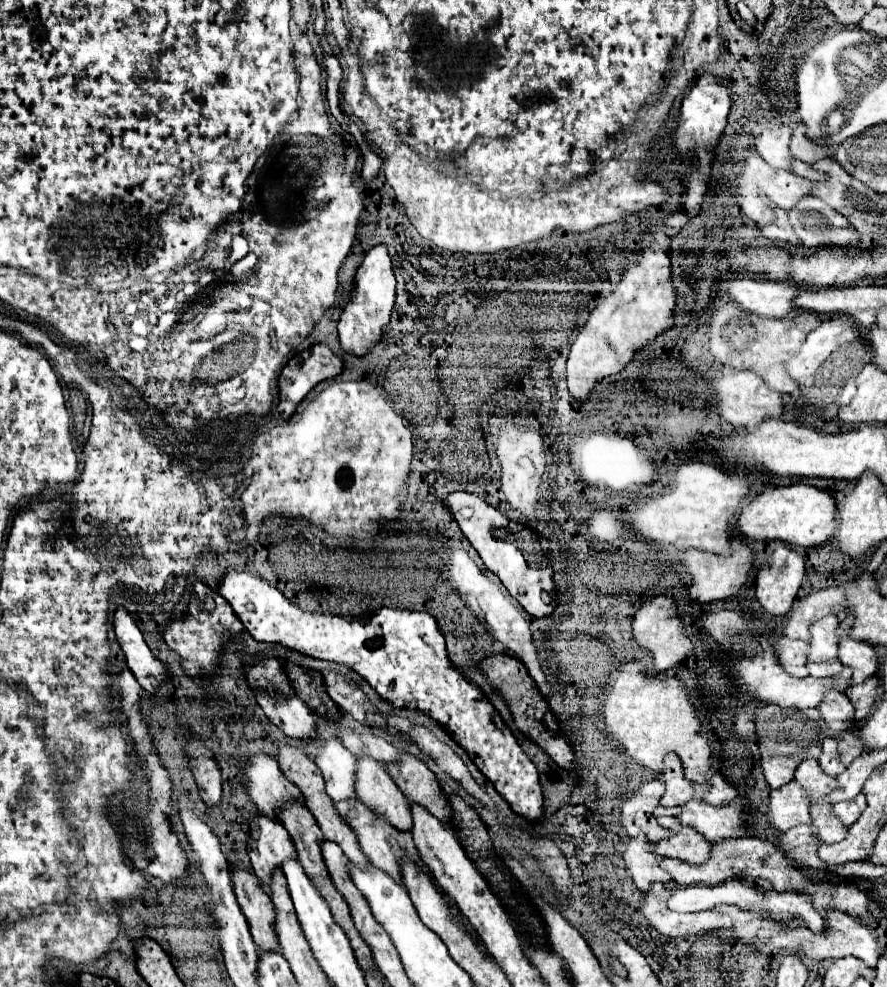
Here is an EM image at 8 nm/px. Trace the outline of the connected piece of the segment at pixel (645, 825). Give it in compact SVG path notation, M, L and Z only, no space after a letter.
M645 813L645 815L647 815L647 817L641 817L641 819L637 819L637 817L635 817L635 821L633 821L635 831L633 831L631 835L645 833L645 835L649 837L649 841L653 841L653 843L657 843L657 841L667 839L667 837L671 837L671 835L673 835L673 831L663 829L663 827L655 821L655 817L649 817L649 813Z

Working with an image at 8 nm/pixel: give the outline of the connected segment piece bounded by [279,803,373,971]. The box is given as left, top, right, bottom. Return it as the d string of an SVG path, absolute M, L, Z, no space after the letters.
M287 803L285 809L279 811L279 821L281 821L283 827L289 831L291 839L293 839L293 843L295 843L295 847L297 847L299 863L303 865L307 877L313 881L313 885L317 887L317 891L321 893L321 897L327 901L329 909L333 911L333 919L337 921L337 925L341 925L341 929L343 929L345 935L349 937L359 967L361 967L363 971L371 971L371 969L373 969L373 957L371 957L371 953L369 953L369 947L365 945L365 941L361 941L361 935L357 933L357 929L355 929L355 925L353 925L353 919L351 919L351 915L349 915L349 905L347 905L347 901L341 897L341 893L335 889L335 885L333 885L333 881L331 881L331 877L329 877L329 873L327 873L327 869L325 869L325 861L323 861L323 857L321 857L321 841L325 841L325 837L323 837L321 829L319 829L315 817L313 817L313 815L309 813L309 809L303 807L301 803Z

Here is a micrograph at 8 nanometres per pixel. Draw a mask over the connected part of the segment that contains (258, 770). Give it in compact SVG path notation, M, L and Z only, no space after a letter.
M263 753L249 759L249 765L245 767L245 777L249 797L257 803L259 813L269 819L277 821L277 809L281 809L285 801L305 803L301 791L291 781L287 781L277 761Z

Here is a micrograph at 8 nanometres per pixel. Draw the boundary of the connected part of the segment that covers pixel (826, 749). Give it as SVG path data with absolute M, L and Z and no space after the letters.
M825 739L823 741L823 755L819 757L819 765L825 773L829 775L839 775L845 771L845 765L839 761L837 757L837 749L835 749L835 741Z

